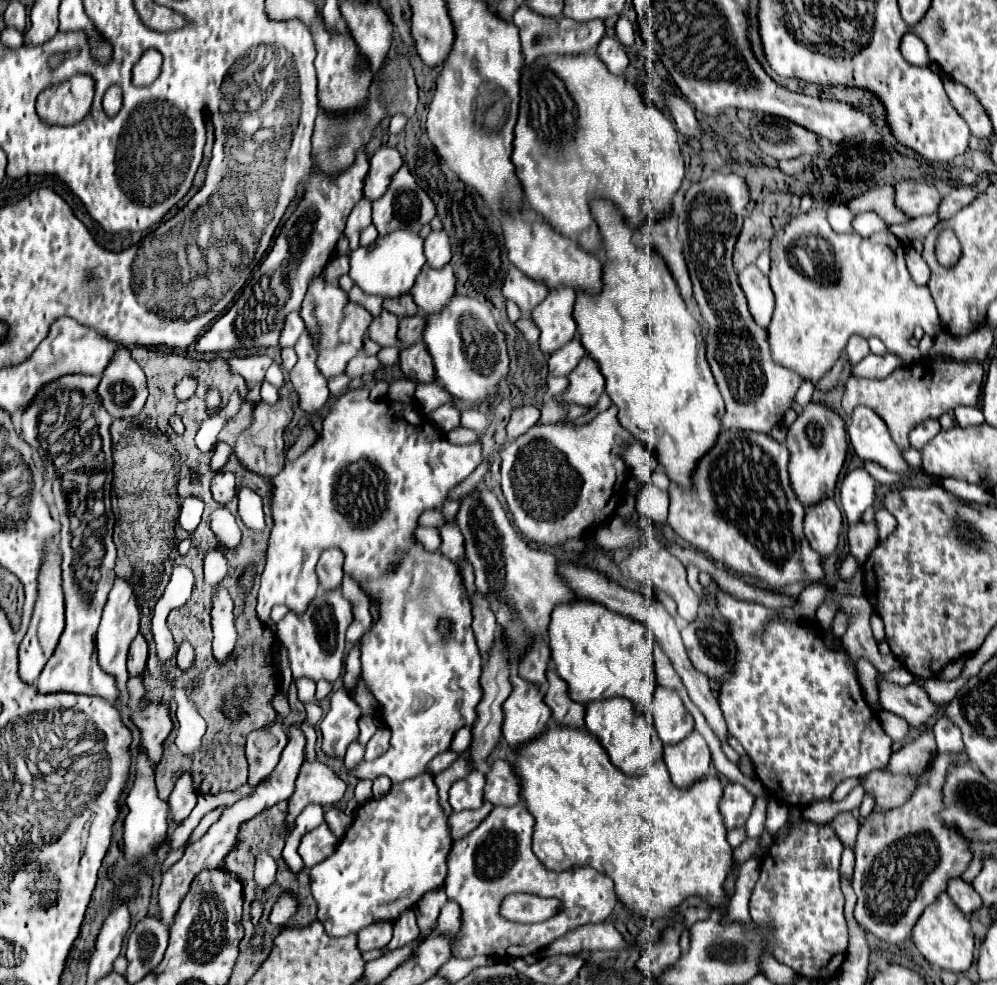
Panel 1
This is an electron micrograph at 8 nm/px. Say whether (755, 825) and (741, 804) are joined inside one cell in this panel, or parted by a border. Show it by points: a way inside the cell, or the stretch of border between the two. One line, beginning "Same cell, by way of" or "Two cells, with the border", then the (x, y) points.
Two cells, with the border (743, 829), (743, 827), (746, 825), (746, 822), (748, 821), (748, 818), (750, 817), (750, 814), (752, 813), (755, 804), (755, 798)

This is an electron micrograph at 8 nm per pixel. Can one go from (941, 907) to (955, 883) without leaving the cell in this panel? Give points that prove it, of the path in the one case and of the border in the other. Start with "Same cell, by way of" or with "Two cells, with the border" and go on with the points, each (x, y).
Two cells, with the border (946, 891), (948, 893), (948, 896), (951, 898), (951, 901), (954, 902), (954, 904), (957, 906), (957, 909), (960, 909), (965, 915), (969, 917)

